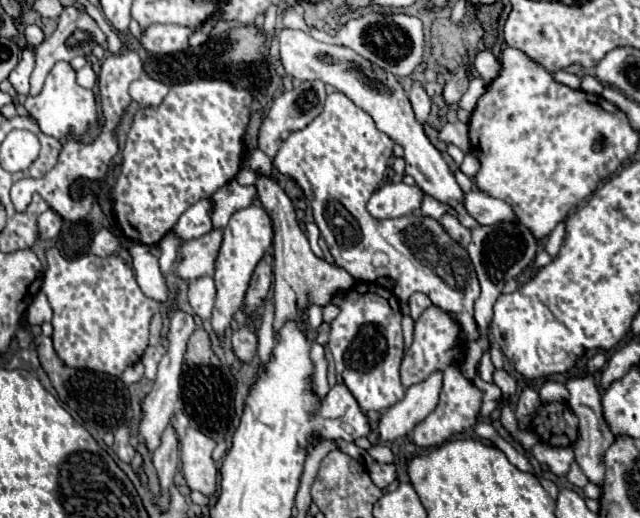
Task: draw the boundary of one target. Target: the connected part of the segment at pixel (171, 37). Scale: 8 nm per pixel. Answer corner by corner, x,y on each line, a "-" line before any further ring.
153,24
141,34
141,42
153,54
173,54
179,50
185,50
189,44
189,38
195,32
197,32
195,28
187,28
187,26

